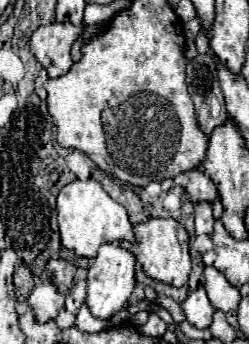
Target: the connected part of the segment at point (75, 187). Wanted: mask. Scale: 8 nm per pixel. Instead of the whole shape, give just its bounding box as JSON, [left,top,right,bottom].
[56,178,134,258]

